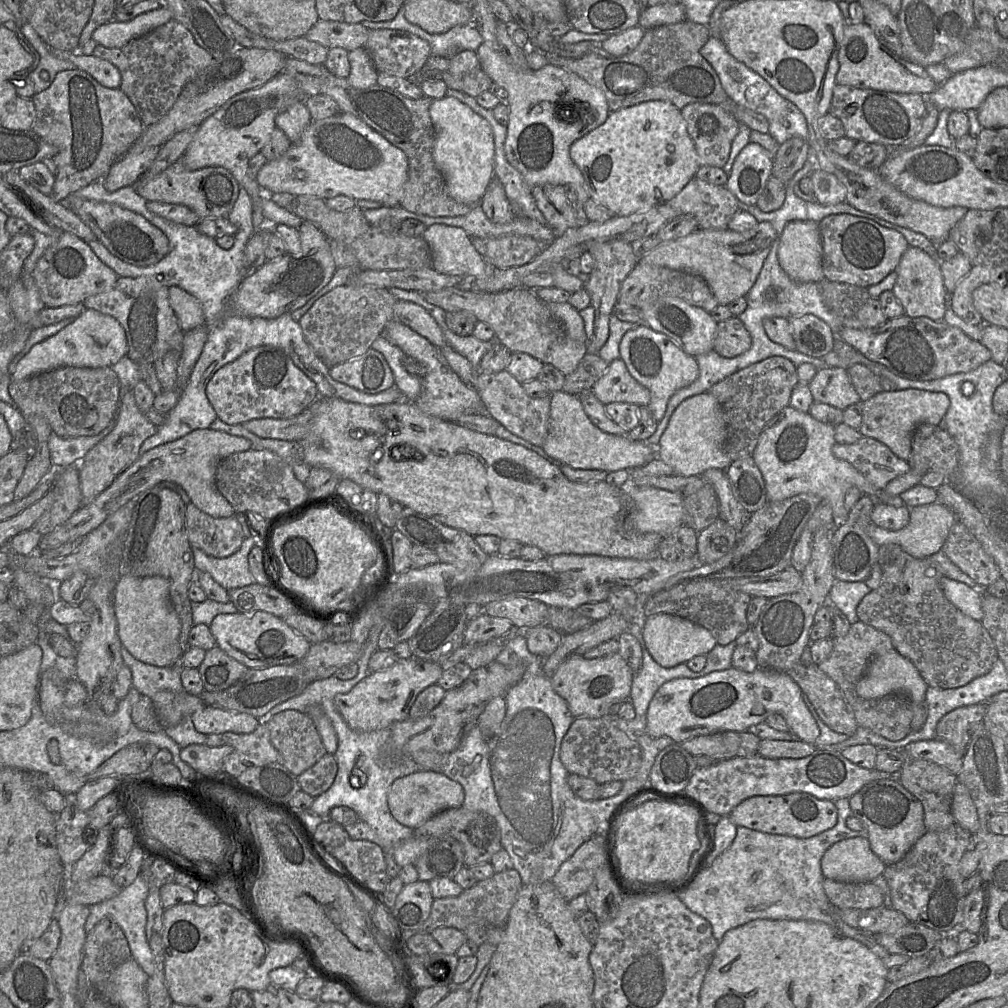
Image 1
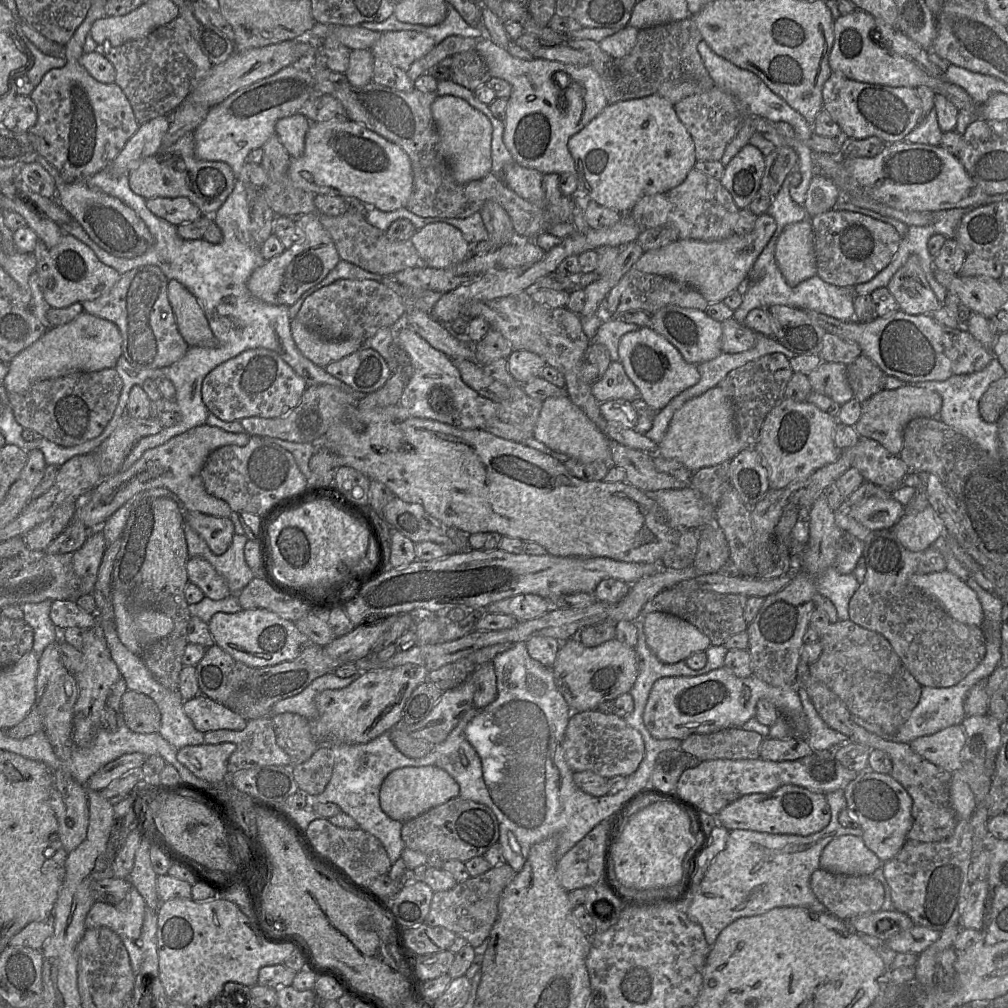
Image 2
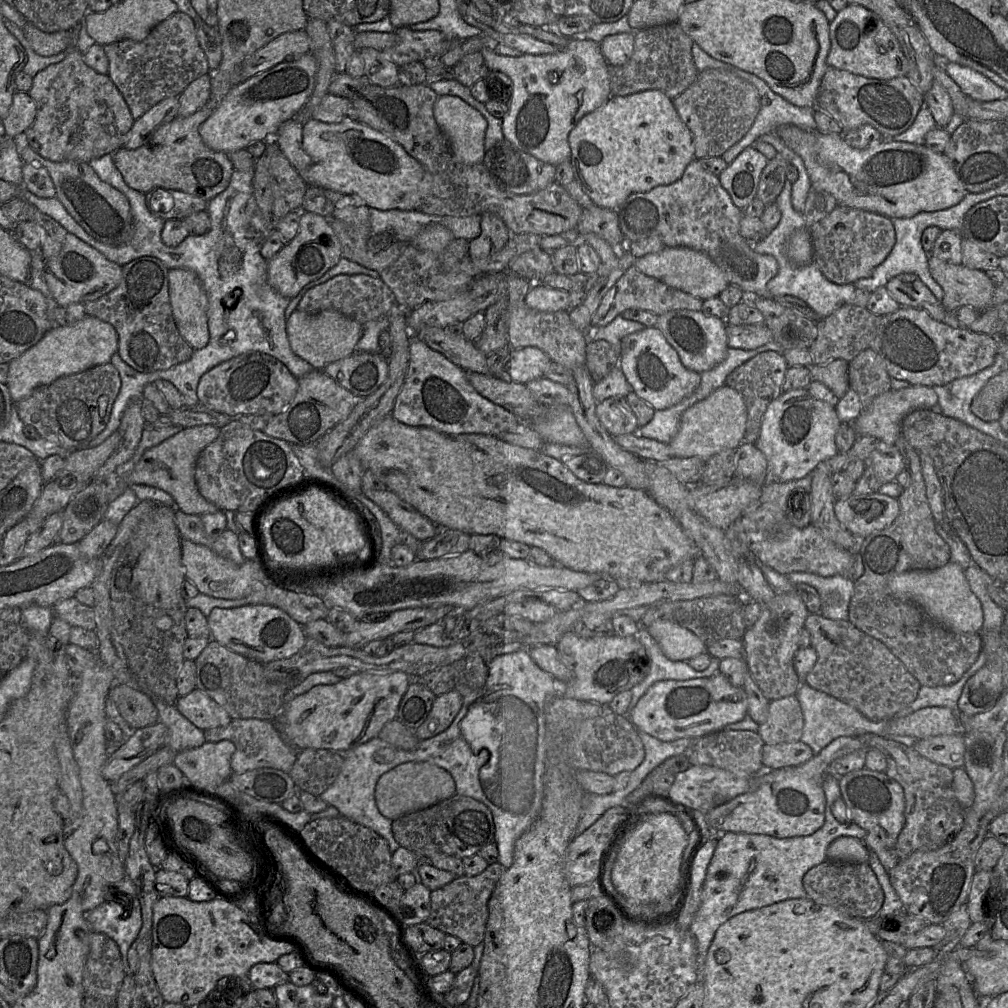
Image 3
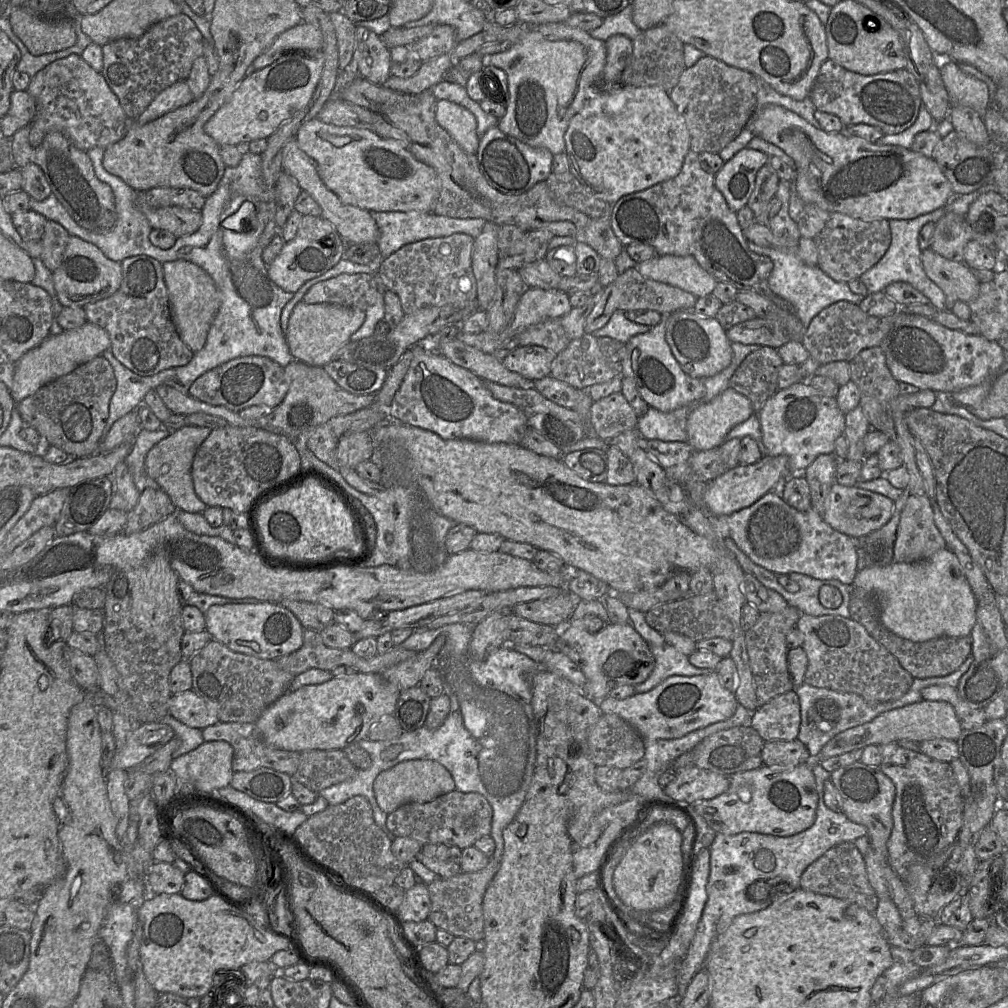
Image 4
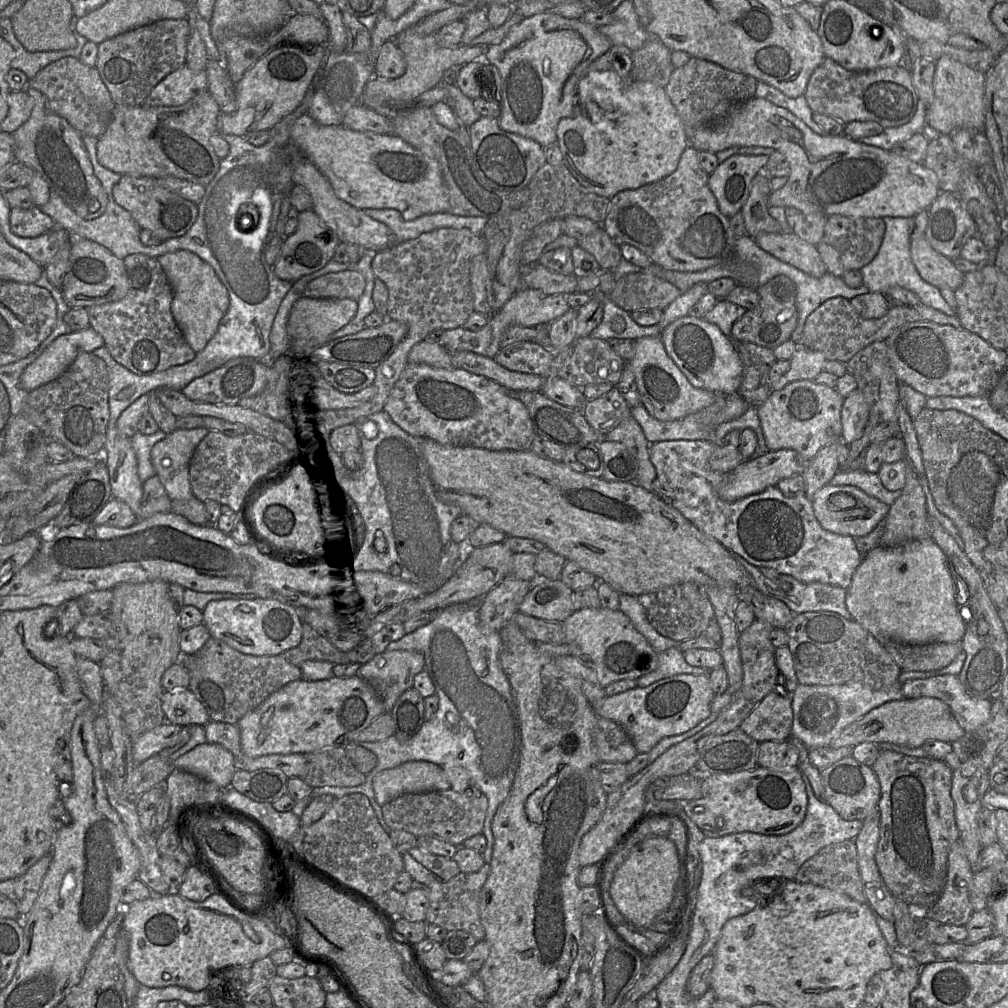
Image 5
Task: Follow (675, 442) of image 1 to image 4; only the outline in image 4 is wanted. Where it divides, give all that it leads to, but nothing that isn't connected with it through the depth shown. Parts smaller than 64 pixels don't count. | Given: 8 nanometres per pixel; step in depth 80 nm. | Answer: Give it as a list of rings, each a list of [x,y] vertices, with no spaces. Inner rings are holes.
[[[728,387],[687,418],[687,443],[695,451],[719,448],[728,432],[754,413],[749,399]]]

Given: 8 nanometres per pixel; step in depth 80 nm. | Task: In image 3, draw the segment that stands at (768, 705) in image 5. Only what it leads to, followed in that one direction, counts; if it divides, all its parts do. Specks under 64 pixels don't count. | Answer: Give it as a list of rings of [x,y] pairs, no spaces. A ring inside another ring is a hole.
[[[796,695],[769,703],[767,720],[759,725],[758,732],[764,743],[777,744],[801,739],[803,713]]]

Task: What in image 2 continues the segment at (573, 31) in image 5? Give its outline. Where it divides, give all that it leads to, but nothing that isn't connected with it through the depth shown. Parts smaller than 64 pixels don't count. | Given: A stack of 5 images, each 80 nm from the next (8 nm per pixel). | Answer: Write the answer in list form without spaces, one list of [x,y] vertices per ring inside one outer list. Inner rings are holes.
[[[491,39],[477,43],[475,50],[484,60],[490,77],[501,78],[512,87],[503,140],[514,161],[542,173],[576,173],[568,141],[609,104],[598,72],[592,66],[542,58],[519,59]]]

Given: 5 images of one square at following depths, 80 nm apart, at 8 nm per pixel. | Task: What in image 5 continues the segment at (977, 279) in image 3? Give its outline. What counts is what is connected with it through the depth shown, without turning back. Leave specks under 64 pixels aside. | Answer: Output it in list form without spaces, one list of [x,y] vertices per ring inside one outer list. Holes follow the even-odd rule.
[[[925,236],[911,238],[910,253],[917,271],[928,283],[952,291],[963,283],[964,273],[955,267],[950,258],[936,251]]]

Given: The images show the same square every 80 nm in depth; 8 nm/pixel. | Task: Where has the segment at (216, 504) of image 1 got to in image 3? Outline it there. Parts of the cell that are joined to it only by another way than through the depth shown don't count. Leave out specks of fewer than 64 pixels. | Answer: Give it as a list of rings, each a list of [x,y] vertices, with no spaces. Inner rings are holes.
[[[200,425],[185,427],[177,434],[159,445],[147,450],[133,470],[123,477],[106,479],[110,483],[110,502],[121,495],[127,488],[142,484],[159,488],[170,494],[181,511],[191,515],[204,515],[220,511],[214,504],[208,502],[199,492],[195,481],[196,462],[201,451],[213,442],[219,435],[215,425]]]

